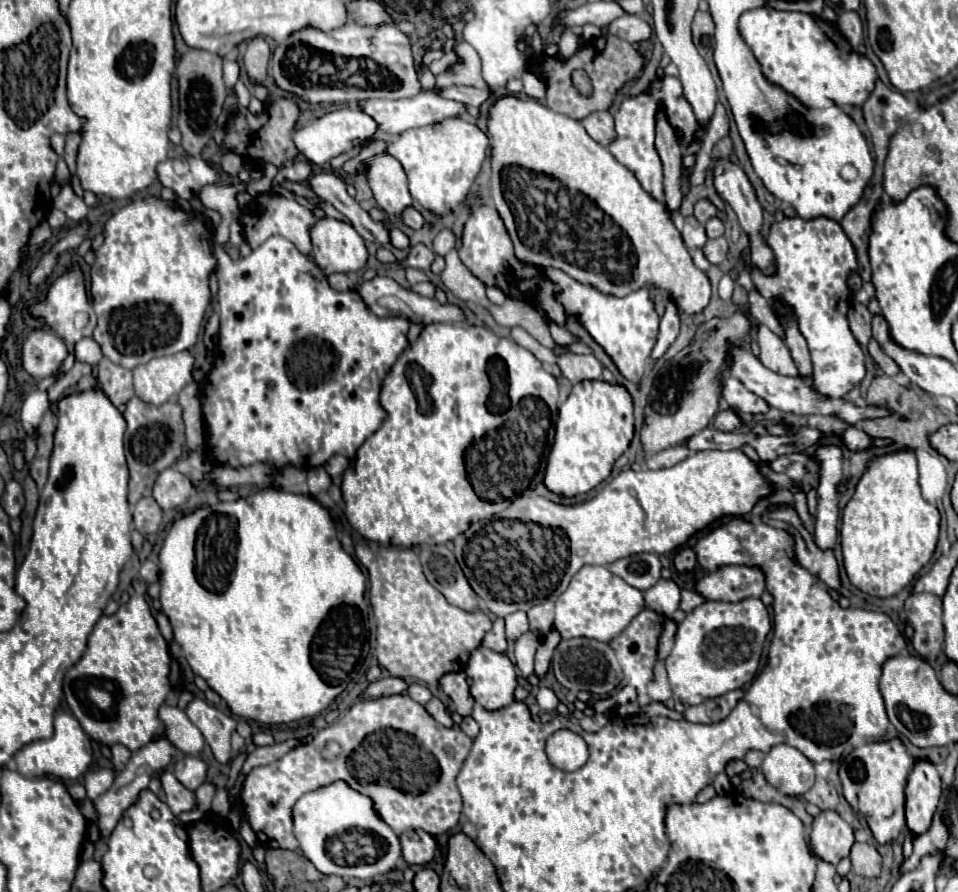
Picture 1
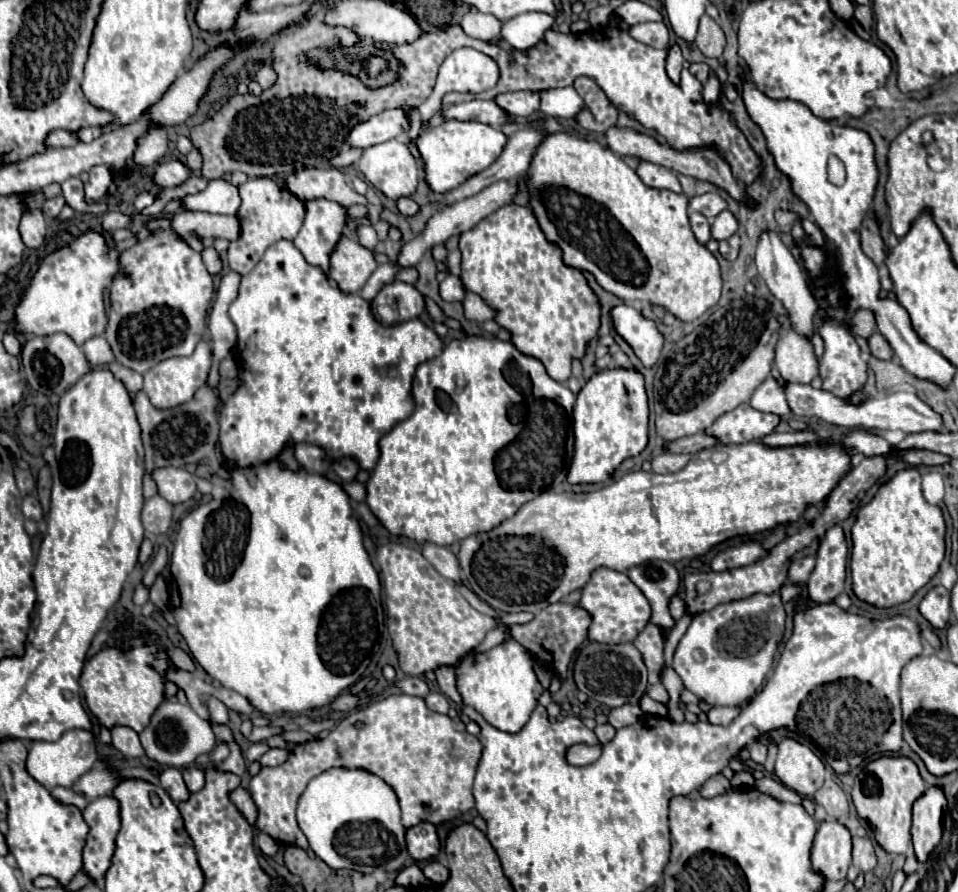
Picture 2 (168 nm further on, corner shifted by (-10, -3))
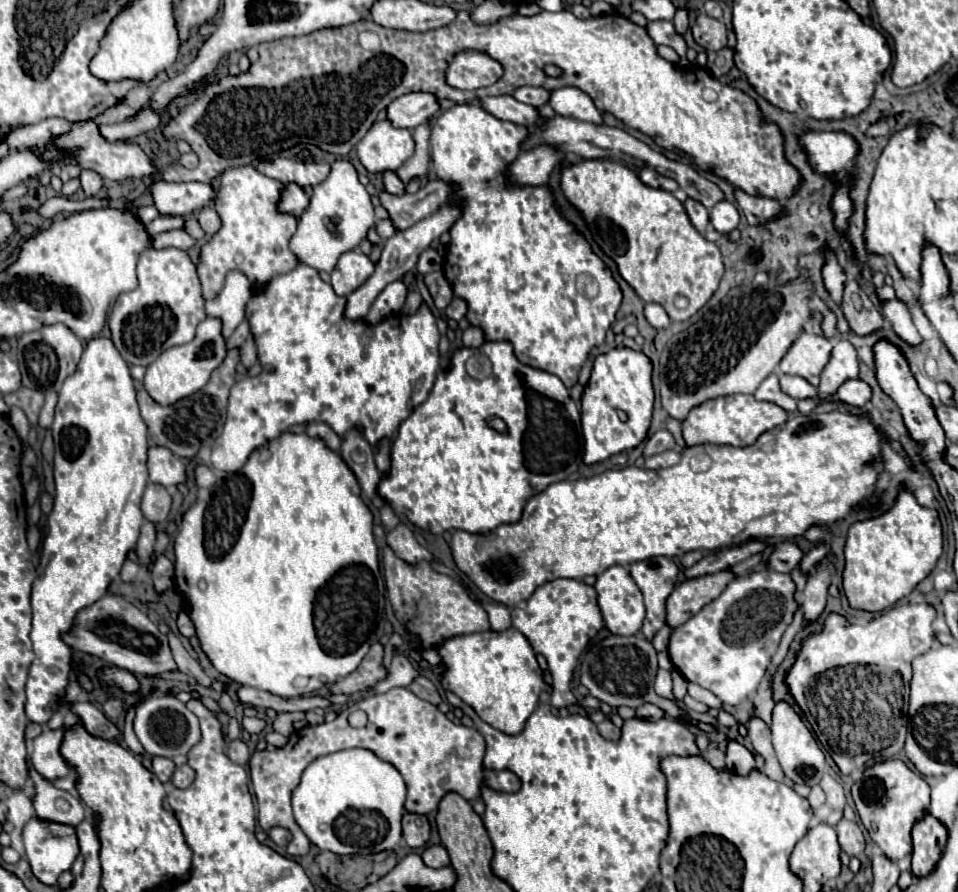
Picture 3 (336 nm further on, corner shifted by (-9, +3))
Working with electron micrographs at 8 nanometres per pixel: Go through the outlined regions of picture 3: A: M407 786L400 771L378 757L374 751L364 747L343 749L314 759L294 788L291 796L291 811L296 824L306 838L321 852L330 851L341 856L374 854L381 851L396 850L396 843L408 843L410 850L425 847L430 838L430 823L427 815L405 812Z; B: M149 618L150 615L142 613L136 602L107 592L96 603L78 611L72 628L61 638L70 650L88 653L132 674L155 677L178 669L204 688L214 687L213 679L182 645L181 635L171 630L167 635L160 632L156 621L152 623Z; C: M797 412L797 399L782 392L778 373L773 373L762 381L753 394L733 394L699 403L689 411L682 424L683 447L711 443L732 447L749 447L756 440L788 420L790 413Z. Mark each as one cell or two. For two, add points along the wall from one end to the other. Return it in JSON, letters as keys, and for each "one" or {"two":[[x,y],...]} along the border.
{"A":{"two":[[405,812],[400,820],[402,842]]},"B":{"two":[[167,635],[171,657],[177,668]]},"C":{"two":[[753,394],[757,400],[774,402],[789,413]]}}

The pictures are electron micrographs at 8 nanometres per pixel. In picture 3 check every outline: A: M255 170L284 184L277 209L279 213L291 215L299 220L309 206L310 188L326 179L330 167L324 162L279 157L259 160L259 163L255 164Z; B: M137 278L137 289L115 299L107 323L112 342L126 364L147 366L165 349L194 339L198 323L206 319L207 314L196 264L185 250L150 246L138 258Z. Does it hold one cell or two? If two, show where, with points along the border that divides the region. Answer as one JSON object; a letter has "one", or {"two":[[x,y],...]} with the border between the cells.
{"A":{"two":[[282,183],[292,181],[309,189]]},"B":"one"}

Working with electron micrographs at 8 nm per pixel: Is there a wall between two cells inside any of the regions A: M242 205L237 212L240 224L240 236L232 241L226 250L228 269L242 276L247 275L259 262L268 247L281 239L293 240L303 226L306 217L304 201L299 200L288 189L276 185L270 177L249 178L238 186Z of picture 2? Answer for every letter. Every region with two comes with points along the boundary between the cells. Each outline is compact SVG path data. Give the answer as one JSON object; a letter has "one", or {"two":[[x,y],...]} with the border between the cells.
{"A":"one"}

